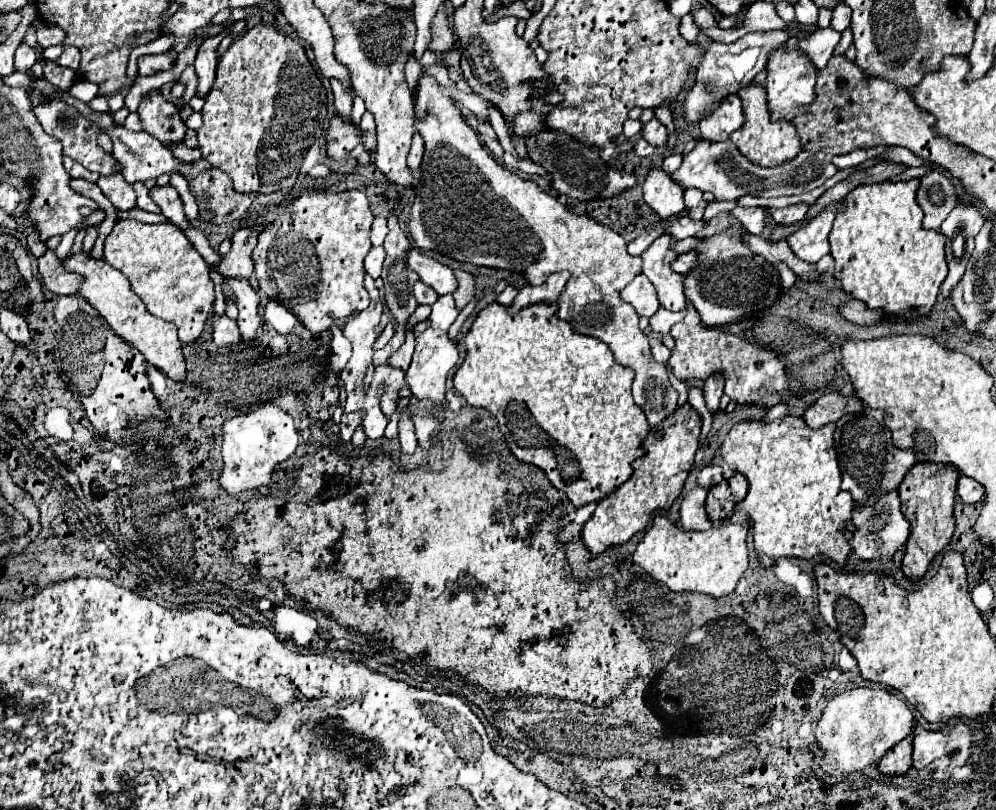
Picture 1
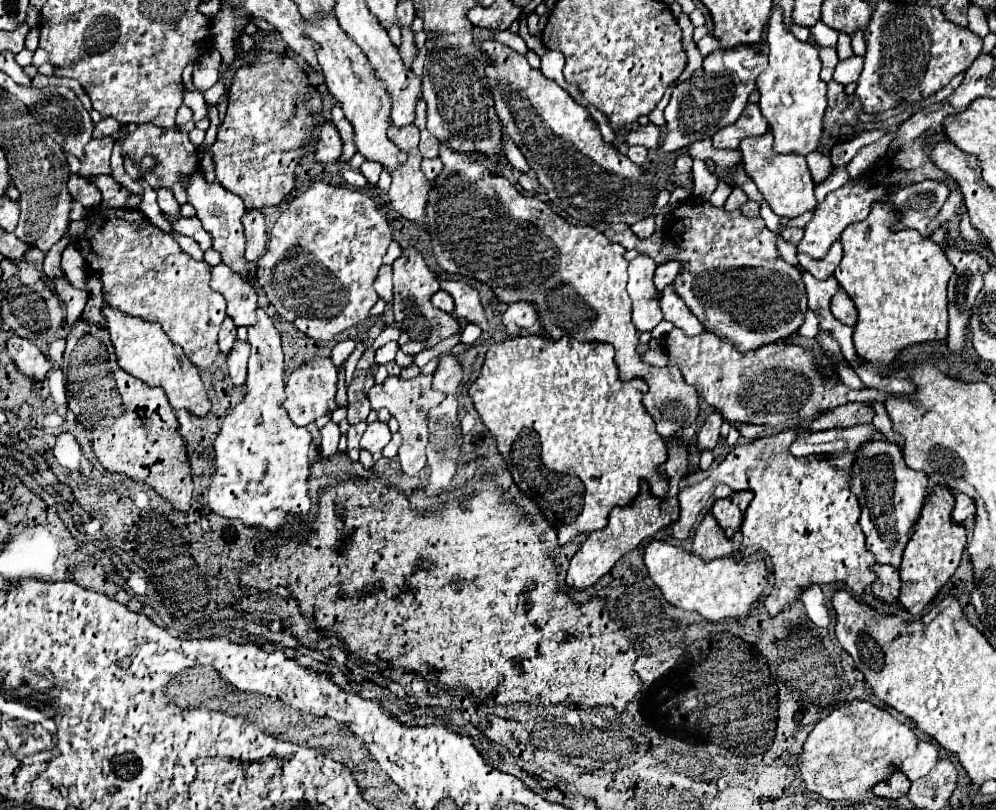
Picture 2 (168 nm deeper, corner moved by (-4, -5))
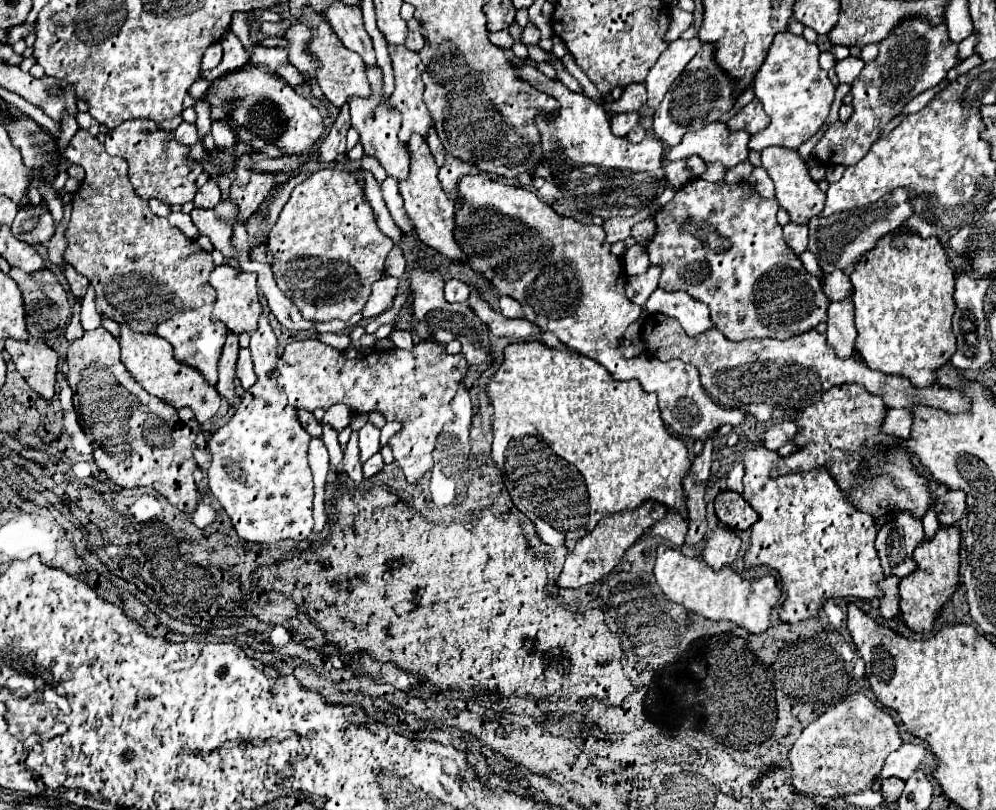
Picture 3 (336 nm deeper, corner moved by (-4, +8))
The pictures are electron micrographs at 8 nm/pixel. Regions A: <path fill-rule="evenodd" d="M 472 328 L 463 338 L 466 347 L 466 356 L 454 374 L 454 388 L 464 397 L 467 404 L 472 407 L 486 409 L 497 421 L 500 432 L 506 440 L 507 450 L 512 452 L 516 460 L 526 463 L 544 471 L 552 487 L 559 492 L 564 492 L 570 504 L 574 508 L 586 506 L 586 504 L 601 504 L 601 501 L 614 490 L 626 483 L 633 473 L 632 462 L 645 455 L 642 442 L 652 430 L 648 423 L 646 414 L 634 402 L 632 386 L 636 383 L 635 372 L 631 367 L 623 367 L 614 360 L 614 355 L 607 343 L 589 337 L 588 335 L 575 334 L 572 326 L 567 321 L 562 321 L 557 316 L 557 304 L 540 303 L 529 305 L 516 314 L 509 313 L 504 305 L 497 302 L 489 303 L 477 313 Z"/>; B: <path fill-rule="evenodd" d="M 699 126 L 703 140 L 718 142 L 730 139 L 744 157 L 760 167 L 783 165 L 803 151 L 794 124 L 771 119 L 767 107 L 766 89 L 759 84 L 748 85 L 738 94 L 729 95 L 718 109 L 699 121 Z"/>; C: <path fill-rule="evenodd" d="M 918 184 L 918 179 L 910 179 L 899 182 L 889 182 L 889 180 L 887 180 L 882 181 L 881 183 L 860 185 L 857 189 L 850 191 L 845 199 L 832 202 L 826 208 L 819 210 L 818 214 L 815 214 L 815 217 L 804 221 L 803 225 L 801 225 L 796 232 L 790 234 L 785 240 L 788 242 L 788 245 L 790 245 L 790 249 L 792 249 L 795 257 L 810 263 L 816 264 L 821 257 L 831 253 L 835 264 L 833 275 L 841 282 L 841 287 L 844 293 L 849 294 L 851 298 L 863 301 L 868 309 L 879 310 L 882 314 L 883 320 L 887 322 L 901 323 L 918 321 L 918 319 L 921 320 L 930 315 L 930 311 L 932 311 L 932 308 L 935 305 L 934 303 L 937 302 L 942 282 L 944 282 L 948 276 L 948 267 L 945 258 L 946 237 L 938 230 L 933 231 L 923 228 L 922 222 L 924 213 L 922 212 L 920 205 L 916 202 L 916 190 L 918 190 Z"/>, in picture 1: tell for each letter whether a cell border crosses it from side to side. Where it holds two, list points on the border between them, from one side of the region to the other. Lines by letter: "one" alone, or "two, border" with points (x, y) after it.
A: one
B: two, border (736, 94), (741, 100), (744, 123), (730, 134), (730, 138)
C: two, border (845, 199), (845, 208), (835, 216), (828, 233), (828, 244), (831, 252)

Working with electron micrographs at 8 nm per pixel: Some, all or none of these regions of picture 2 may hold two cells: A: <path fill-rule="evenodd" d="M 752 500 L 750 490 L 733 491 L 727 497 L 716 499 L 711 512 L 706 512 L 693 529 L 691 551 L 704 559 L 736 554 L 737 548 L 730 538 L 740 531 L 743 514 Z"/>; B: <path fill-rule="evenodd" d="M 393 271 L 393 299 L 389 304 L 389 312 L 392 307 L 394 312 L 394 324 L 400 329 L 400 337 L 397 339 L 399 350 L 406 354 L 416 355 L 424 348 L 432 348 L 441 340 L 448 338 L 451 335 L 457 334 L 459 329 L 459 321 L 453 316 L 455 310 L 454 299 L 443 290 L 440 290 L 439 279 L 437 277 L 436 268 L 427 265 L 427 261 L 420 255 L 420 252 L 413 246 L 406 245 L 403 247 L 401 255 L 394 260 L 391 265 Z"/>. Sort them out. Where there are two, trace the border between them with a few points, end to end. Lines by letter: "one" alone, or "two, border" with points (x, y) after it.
A: two, border (711, 512), (717, 525), (729, 539)
B: two, border (439, 290), (430, 297), (429, 301), (435, 307), (452, 314)

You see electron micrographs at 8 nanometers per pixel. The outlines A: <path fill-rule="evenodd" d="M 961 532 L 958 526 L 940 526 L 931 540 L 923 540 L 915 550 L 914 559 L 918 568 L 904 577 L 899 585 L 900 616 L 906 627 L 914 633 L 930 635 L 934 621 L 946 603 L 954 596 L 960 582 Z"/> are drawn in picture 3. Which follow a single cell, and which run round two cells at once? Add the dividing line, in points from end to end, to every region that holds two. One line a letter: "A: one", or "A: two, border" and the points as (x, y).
A: one

